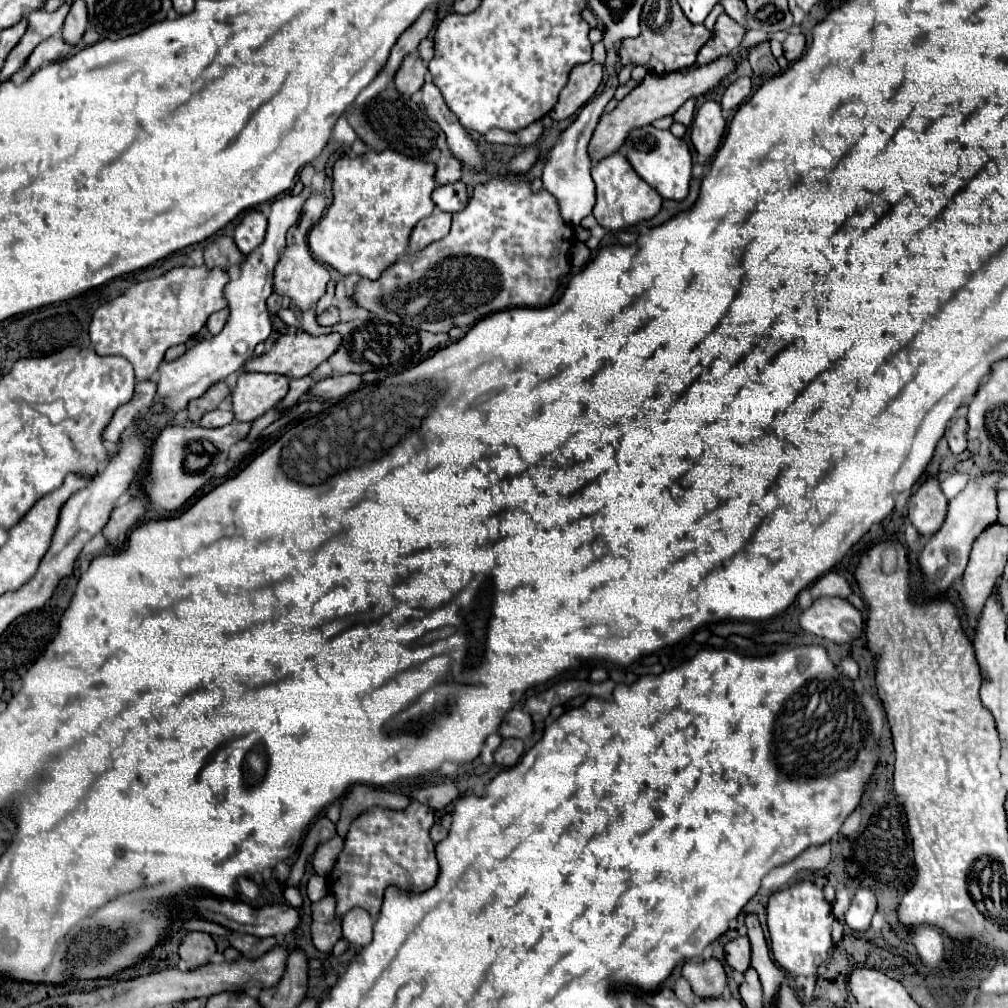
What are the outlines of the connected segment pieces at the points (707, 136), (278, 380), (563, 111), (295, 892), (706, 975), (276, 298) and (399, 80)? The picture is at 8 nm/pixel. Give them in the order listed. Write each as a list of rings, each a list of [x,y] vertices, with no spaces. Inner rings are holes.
[[[714,100],[704,102],[698,108],[692,120],[692,130],[690,130],[690,138],[692,138],[696,152],[704,158],[710,158],[720,146],[724,128],[726,128],[726,120],[722,118],[720,104]]]
[[[240,372],[232,392],[232,410],[236,420],[252,422],[264,416],[288,394],[288,378],[282,374]]]
[[[586,62],[584,66],[576,66],[570,72],[570,80],[564,86],[558,104],[550,112],[552,120],[566,120],[574,116],[596,92],[602,82],[602,66],[596,62]]]
[[[288,886],[284,890],[284,897],[290,903],[291,906],[301,907],[303,898],[300,890],[297,887]]]
[[[710,958],[708,962],[700,964],[686,962],[682,968],[682,976],[690,982],[692,992],[702,1000],[722,996],[726,988],[726,972],[716,958]]]
[[[272,292],[272,296],[268,298],[268,310],[270,310],[270,314],[272,314],[272,316],[274,316],[274,314],[278,314],[280,310],[288,308],[288,306],[290,306],[288,298],[284,298],[284,296],[276,294],[276,292]]]
[[[414,50],[404,58],[400,70],[394,76],[394,84],[402,94],[412,96],[422,88],[422,84],[426,82],[426,76],[428,76],[428,66],[422,62],[418,50]]]

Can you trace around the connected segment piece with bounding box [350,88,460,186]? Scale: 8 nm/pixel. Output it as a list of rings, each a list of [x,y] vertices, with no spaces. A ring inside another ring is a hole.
[[[388,88],[384,92],[380,92],[376,98],[372,98],[368,104],[358,106],[356,112],[350,116],[350,124],[354,128],[354,132],[358,134],[358,138],[370,146],[374,152],[382,152],[382,150],[394,150],[400,152],[408,158],[416,158],[422,162],[430,162],[436,166],[436,184],[444,186],[450,182],[458,182],[460,180],[460,162],[456,162],[450,154],[448,154],[448,146],[446,146],[446,138],[444,132],[440,130],[440,126],[436,126],[436,122],[432,122],[426,112],[414,102],[410,102],[410,98],[402,98],[402,94],[396,88]]]

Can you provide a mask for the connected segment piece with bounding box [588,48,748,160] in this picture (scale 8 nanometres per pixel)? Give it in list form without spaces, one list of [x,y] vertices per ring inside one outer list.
[[[742,48],[730,56],[720,56],[714,62],[700,66],[700,64],[692,64],[686,70],[680,72],[670,72],[670,74],[662,74],[662,76],[654,76],[652,72],[646,74],[646,78],[624,98],[618,102],[618,106],[610,112],[610,114],[602,114],[600,122],[594,130],[594,136],[590,140],[590,158],[592,160],[600,160],[604,156],[610,156],[614,152],[620,150],[622,142],[626,140],[628,132],[632,128],[640,128],[646,124],[652,124],[656,118],[662,116],[672,116],[686,100],[690,98],[698,98],[702,94],[706,94],[708,90],[712,90],[716,84],[722,82],[722,78],[726,78],[728,74],[732,74],[738,66],[738,62],[748,56],[748,50]]]

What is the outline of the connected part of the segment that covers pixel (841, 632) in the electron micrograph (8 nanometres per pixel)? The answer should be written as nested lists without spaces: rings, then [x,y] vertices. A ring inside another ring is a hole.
[[[818,598],[814,604],[802,612],[800,626],[820,638],[834,644],[854,642],[862,630],[864,620],[858,608],[842,598]]]

